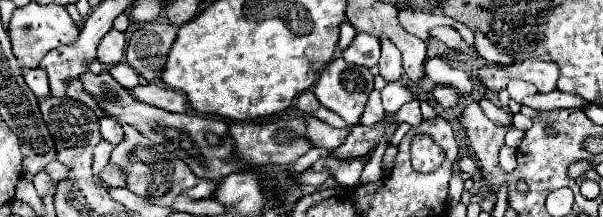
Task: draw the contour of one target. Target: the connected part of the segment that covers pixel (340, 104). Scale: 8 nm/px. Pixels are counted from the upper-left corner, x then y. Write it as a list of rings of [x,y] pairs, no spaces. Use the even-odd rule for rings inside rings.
[[[341,57],[333,59],[331,63],[325,65],[325,69],[319,75],[319,81],[315,83],[313,93],[317,95],[319,103],[327,109],[331,109],[333,113],[337,113],[341,119],[345,119],[345,123],[349,125],[357,125],[361,119],[361,113],[365,109],[367,97],[373,91],[373,75],[367,67],[359,67],[353,63],[343,61]]]

